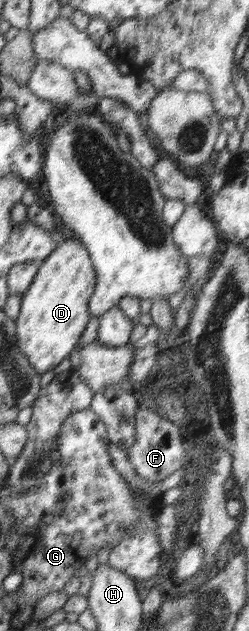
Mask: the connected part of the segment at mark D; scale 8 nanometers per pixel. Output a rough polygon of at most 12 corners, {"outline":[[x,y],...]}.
{"outline":[[66,235],[22,296],[18,350],[40,374],[82,341],[96,285]]}

